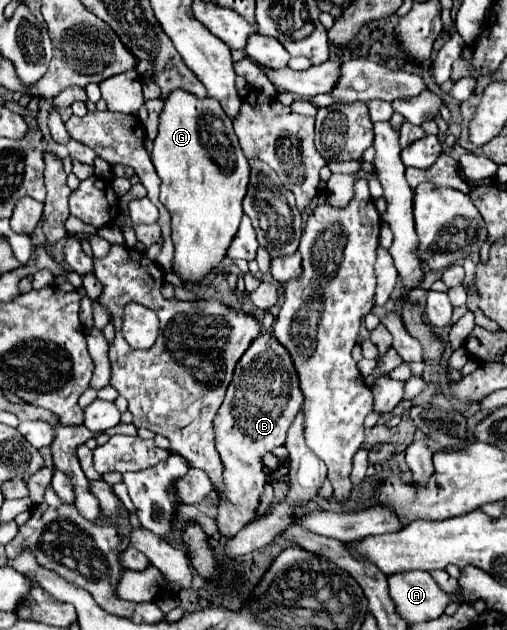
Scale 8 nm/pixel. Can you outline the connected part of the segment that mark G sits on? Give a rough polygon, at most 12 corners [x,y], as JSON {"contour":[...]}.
{"contour":[[175,89],[151,161],[173,271],[199,283],[251,167],[219,101]]}

